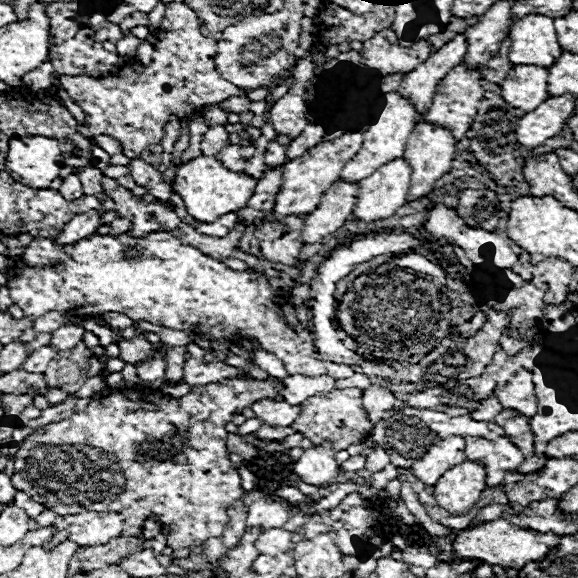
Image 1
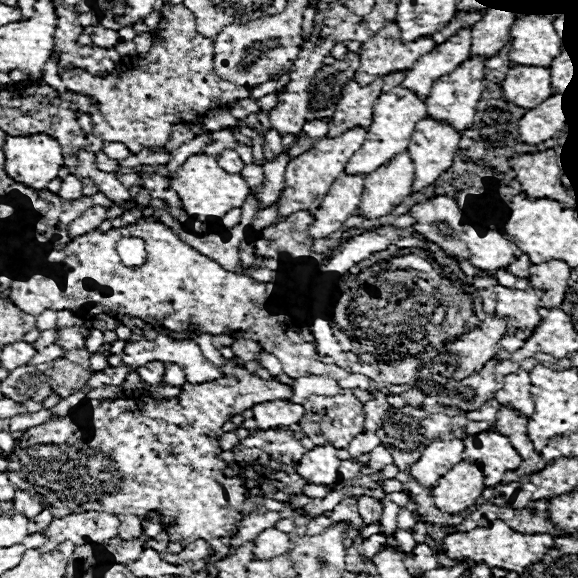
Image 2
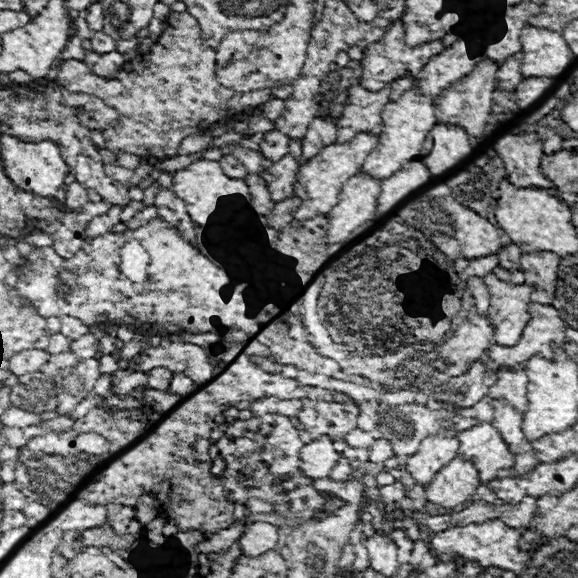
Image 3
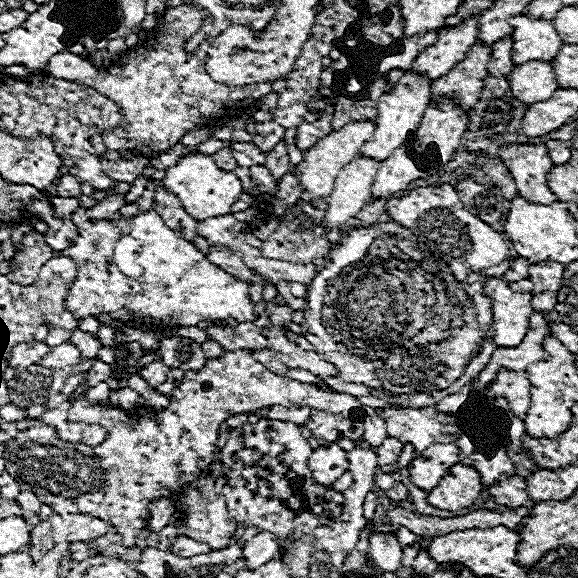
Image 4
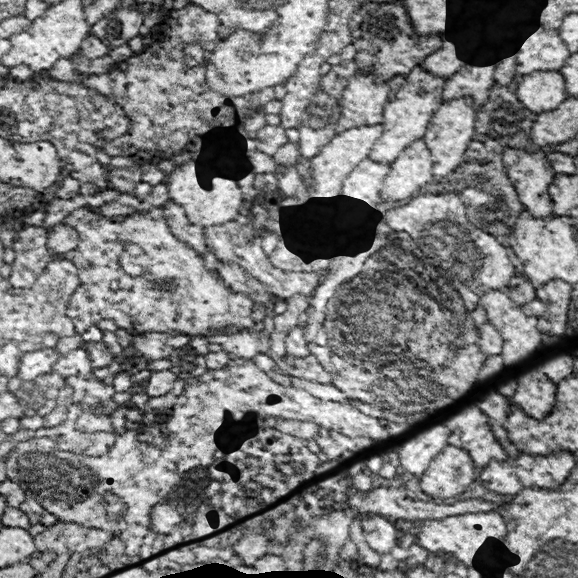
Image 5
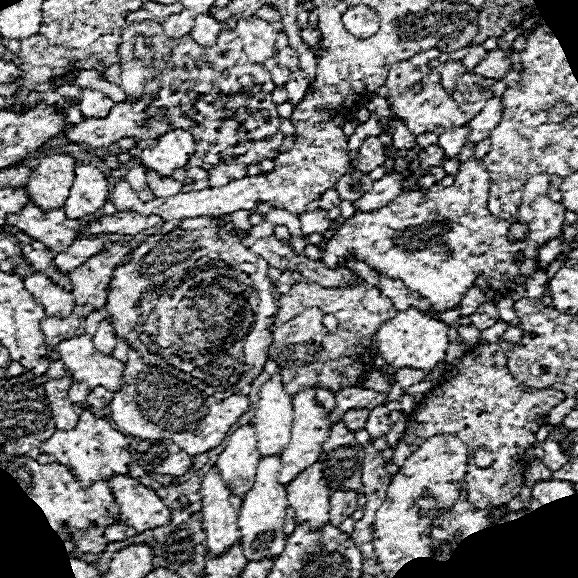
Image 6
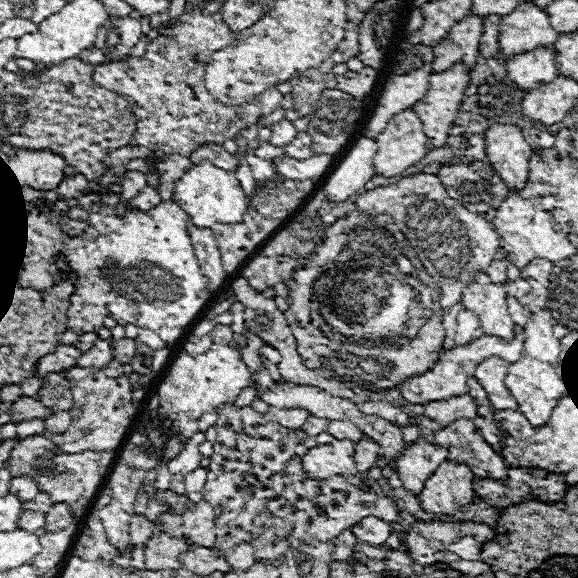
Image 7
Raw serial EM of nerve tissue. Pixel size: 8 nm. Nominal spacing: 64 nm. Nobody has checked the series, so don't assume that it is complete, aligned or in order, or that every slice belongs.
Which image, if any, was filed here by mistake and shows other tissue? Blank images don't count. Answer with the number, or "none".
none

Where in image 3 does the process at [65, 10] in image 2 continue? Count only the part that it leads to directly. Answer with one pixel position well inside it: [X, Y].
[106, 66]

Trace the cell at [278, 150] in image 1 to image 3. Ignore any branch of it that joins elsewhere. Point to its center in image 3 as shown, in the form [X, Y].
[276, 146]

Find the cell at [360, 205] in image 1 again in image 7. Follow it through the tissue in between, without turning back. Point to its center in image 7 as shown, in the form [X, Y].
[404, 144]

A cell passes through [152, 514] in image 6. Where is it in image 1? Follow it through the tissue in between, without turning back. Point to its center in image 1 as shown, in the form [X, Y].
[547, 178]

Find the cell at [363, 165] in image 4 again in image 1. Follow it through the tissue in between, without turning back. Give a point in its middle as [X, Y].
[339, 203]

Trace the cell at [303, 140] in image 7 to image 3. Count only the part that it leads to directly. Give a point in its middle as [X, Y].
[281, 176]

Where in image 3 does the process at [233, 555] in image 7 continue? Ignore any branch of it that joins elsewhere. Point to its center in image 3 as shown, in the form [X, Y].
[261, 537]

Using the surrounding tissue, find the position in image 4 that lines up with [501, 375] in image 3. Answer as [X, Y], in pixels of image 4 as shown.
[504, 378]

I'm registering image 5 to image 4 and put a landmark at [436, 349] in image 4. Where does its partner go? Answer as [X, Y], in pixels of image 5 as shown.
[445, 369]

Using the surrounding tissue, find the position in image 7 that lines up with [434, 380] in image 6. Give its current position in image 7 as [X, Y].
[207, 149]

